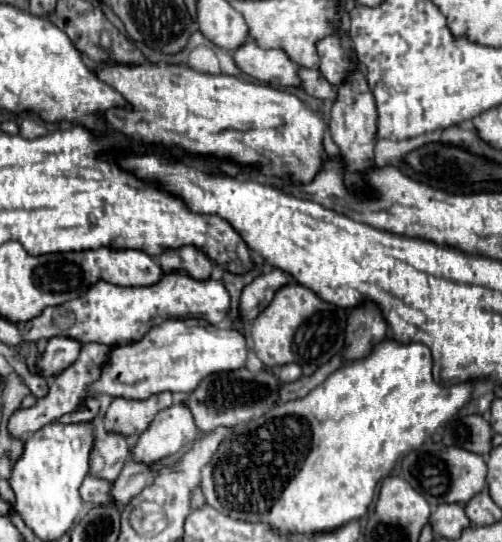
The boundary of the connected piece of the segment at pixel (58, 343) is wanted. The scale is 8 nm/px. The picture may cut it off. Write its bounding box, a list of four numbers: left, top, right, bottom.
[39,336,83,378]

